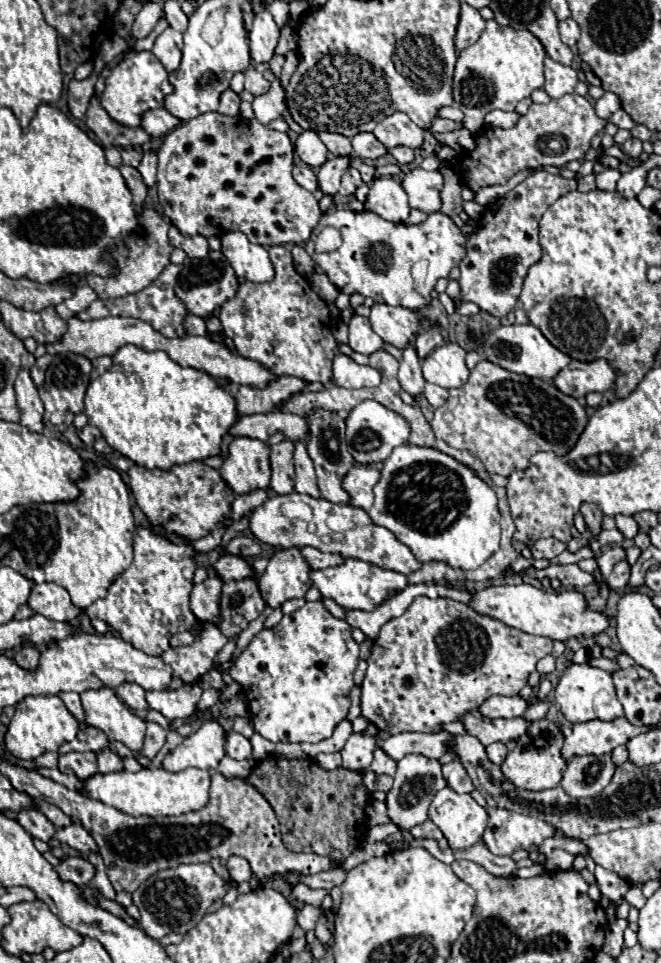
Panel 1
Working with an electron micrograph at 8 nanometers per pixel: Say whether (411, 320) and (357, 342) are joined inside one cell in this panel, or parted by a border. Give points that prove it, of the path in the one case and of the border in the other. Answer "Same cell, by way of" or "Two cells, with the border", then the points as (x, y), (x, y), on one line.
Two cells, with the border (369, 317), (372, 330), (385, 343)

